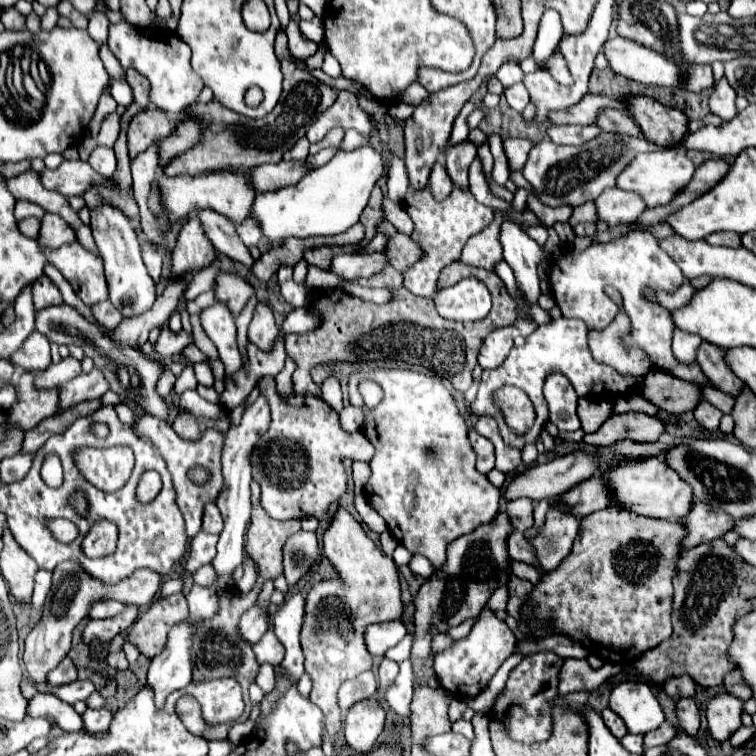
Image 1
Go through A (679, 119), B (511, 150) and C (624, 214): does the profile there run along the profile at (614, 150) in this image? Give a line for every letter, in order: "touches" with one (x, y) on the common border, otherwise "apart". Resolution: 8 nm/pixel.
A: touches (650, 141)
B: touches (527, 156)
C: touches (602, 191)

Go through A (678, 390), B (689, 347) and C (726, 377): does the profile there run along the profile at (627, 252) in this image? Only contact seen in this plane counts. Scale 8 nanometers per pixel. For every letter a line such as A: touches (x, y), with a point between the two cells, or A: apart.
A: touches (678, 376)
B: touches (672, 353)
C: touches (703, 373)

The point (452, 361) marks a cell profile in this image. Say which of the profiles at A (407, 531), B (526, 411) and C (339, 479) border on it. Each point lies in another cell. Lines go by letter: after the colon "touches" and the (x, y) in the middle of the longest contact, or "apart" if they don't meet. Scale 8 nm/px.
A: touches (431, 372)
B: apart
C: touches (304, 394)

